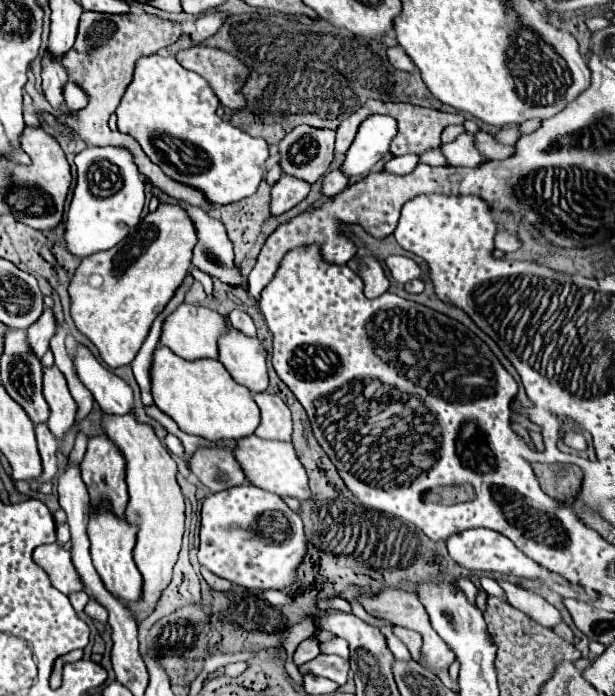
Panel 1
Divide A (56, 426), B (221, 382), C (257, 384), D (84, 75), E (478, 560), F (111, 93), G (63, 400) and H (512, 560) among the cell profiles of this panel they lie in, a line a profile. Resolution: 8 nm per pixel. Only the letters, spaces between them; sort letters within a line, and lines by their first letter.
A G
B
C
D F
E H

